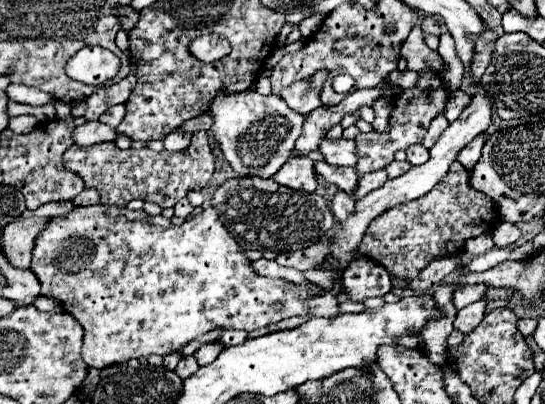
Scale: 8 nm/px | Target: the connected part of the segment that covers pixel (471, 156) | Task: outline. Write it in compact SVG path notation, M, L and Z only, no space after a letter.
M478 134L468 146L464 146L462 150L460 150L460 154L458 154L458 160L470 170L472 168L472 164L480 158L480 152L482 152L482 146L484 146L484 142L486 142L486 136L484 134Z

